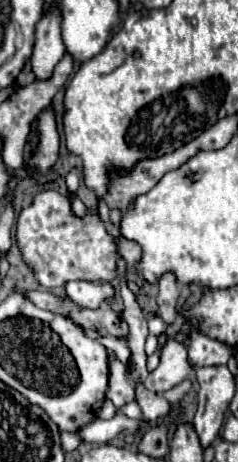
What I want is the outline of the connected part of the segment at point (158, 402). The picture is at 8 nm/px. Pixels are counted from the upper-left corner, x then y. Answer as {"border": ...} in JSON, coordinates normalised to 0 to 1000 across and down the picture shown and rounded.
{"border":[[[576,831],[576,874],[601,887],[601,905],[618,905],[626,913],[668,913],[710,896],[718,883],[718,874],[685,857],[618,844],[601,831]]]}

